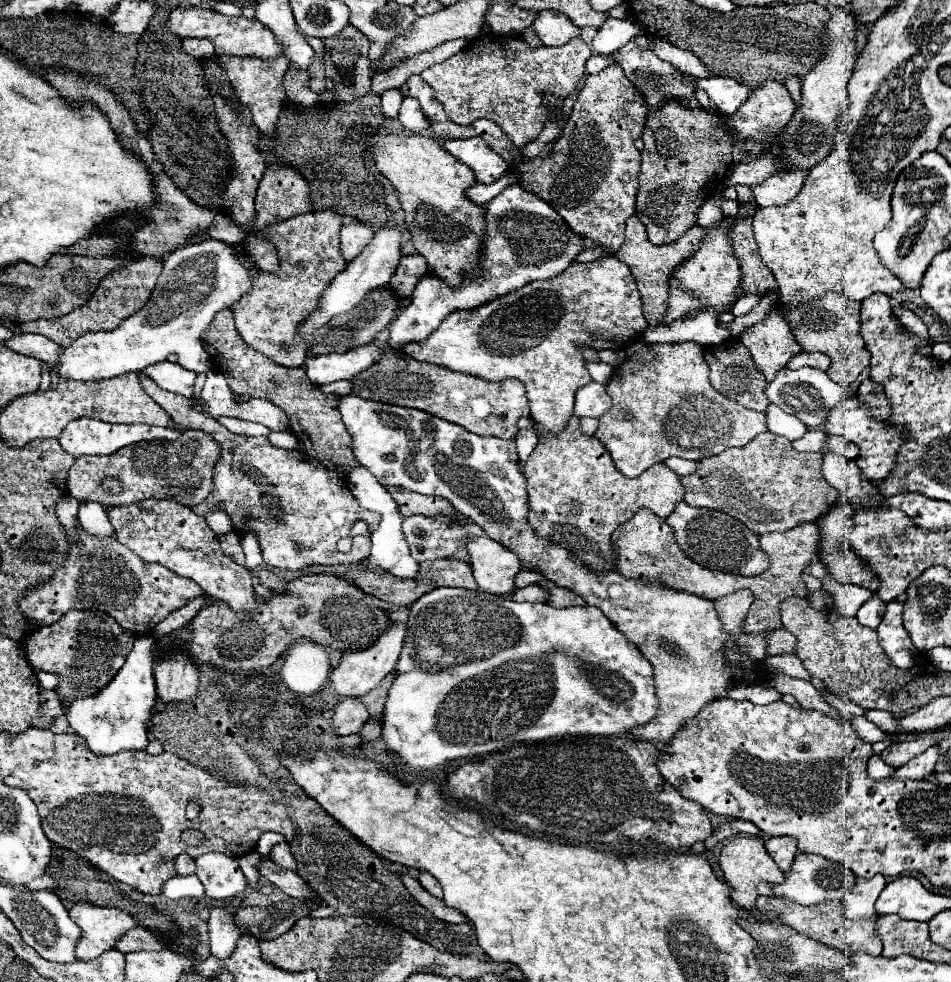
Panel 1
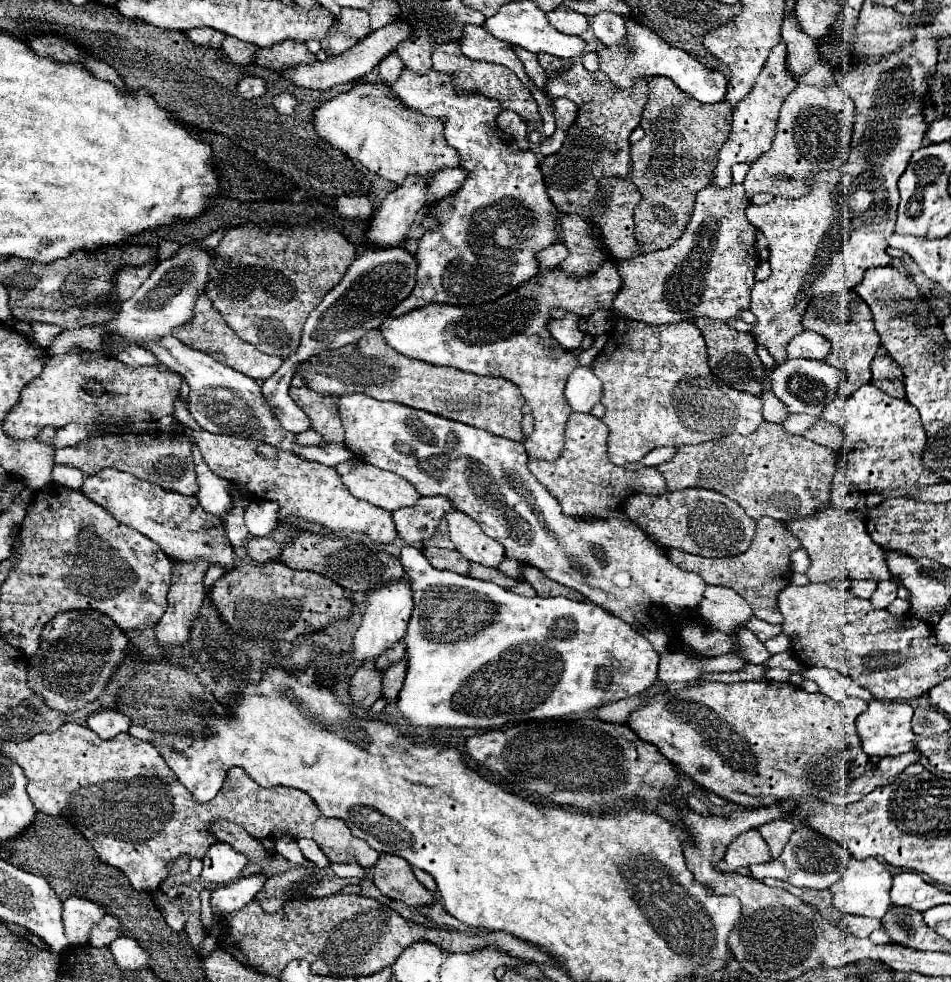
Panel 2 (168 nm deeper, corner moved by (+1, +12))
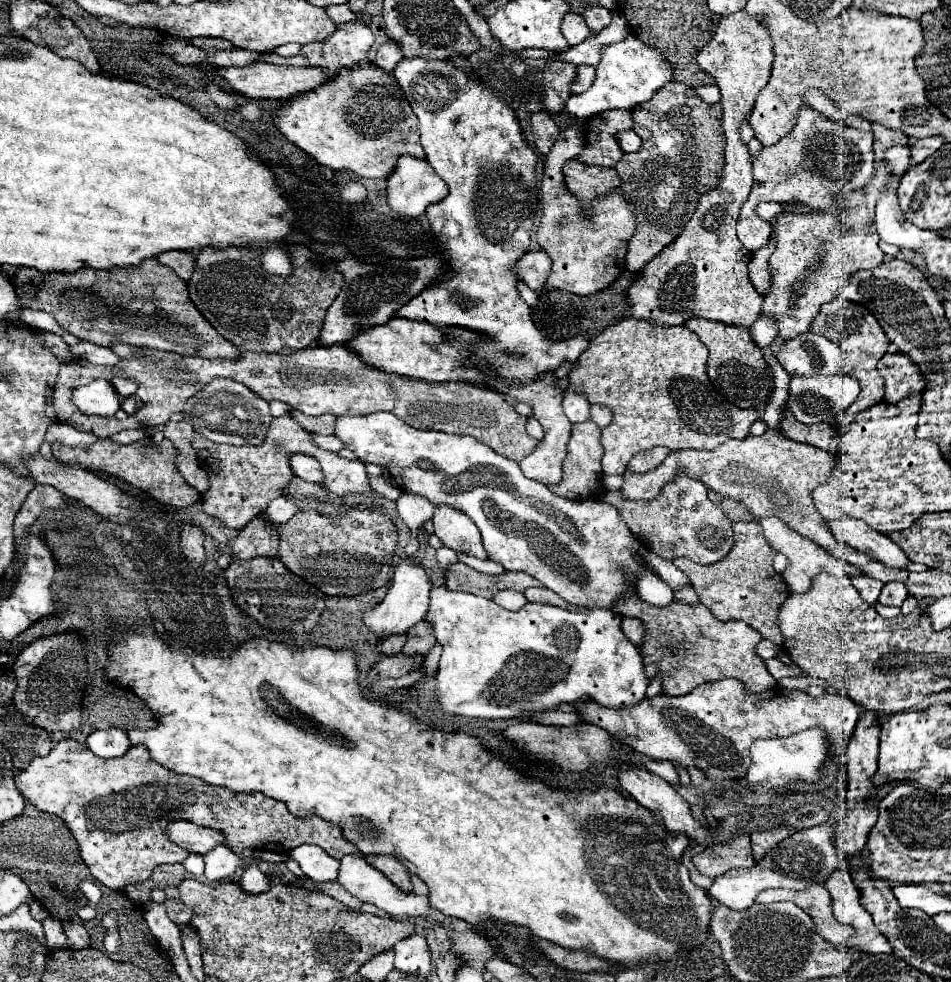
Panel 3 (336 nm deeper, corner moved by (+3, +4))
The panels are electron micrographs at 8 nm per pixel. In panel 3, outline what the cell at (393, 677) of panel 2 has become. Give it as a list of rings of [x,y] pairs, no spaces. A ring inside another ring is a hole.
[[[421,620],[417,626],[413,626],[409,632],[407,632],[407,644],[403,646],[403,654],[409,654],[409,656],[427,656],[429,654],[429,648],[433,646],[435,642],[435,634],[433,634],[433,628],[429,626],[427,620]]]

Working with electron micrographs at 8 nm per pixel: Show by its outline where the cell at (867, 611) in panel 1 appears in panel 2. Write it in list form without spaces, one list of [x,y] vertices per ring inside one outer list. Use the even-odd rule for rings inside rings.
[[[885,580],[885,582],[879,582],[879,586],[873,592],[873,596],[869,598],[869,602],[873,604],[873,608],[887,608],[895,598],[897,598],[897,582]]]

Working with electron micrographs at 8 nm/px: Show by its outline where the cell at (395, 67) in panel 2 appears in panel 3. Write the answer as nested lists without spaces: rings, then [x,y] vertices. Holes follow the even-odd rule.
[[[385,42],[377,48],[377,54],[375,54],[375,64],[379,68],[385,68],[385,72],[393,72],[393,68],[397,66],[397,62],[401,62],[403,58],[403,52],[401,52],[401,46],[395,44],[395,42]]]

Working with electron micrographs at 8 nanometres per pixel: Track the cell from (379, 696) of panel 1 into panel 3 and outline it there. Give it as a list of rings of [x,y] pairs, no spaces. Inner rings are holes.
[[[391,634],[391,636],[385,636],[381,640],[381,650],[383,650],[383,654],[393,656],[395,652],[401,652],[401,648],[405,646],[405,642],[407,642],[405,634]]]

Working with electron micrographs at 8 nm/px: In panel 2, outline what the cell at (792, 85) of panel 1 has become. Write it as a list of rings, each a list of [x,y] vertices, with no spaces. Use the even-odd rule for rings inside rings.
[[[785,16],[781,36],[787,44],[787,72],[793,80],[799,80],[807,72],[807,68],[819,62],[817,40],[801,32],[793,16]]]

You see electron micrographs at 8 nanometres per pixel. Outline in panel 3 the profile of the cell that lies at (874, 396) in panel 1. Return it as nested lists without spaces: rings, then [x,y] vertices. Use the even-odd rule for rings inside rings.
[[[887,352],[879,360],[879,372],[885,378],[885,402],[889,404],[897,404],[911,394],[921,394],[927,386],[919,366],[901,352]]]

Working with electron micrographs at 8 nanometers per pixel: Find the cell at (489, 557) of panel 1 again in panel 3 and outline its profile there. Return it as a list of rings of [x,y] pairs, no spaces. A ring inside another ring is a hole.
[[[437,504],[431,522],[435,534],[447,548],[455,552],[465,552],[481,560],[487,558],[487,552],[481,544],[479,528],[473,524],[469,516],[461,514],[457,508],[451,508],[447,504]]]

